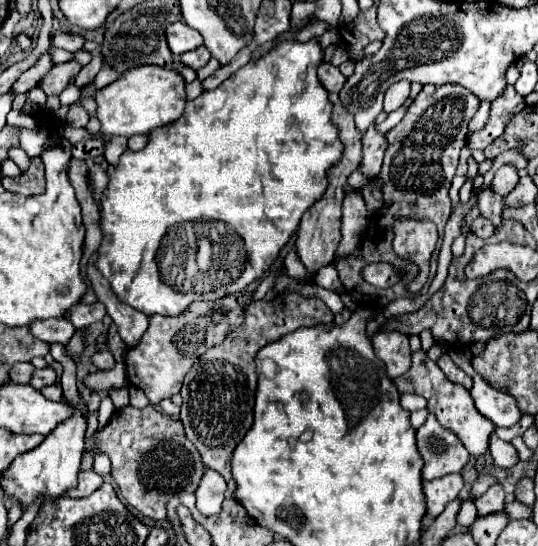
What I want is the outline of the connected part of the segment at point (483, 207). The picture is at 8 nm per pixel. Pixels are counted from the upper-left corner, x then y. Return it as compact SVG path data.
M486 186L484 190L480 190L478 194L478 208L480 208L480 214L490 218L494 222L494 226L500 224L500 214L502 214L502 208L504 208L504 198L496 192L490 190L490 186Z

